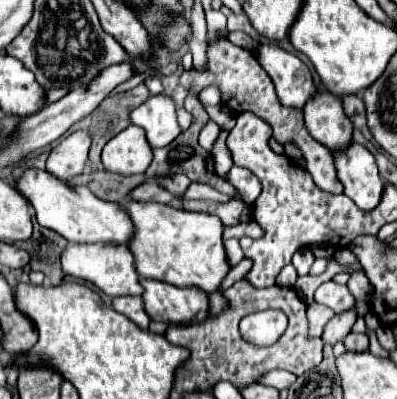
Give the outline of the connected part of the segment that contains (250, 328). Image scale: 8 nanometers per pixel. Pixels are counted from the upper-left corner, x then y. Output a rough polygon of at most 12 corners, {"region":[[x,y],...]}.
{"region":[[262,310],[240,320],[246,342],[266,348],[280,340],[288,318]]}

